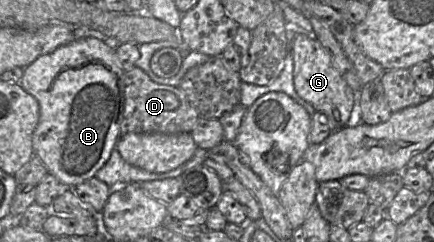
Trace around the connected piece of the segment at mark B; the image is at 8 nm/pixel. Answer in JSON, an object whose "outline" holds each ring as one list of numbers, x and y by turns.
{"outline":[[84,37,77,39,69,44,55,49,53,52,38,57,29,66,24,68,23,77,20,81,21,87,32,95,39,104,39,120,32,136,32,146,34,155,38,156,46,166,48,173,55,176,67,189,73,189,80,183,96,177,97,172,108,161,111,152,116,148,121,136,121,123,124,110,124,73,120,61,116,54,116,45,111,41,96,37]]}

